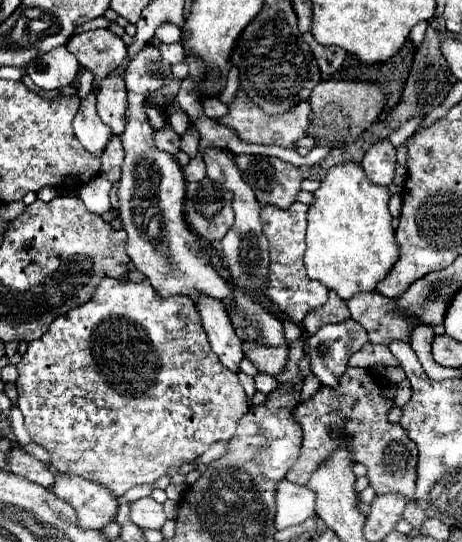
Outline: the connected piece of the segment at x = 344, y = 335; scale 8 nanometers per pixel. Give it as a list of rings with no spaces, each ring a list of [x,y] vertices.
[[[356,320],[336,322],[322,326],[308,338],[308,356],[312,358],[312,374],[316,374],[322,386],[336,386],[348,358],[368,342],[368,334]]]

